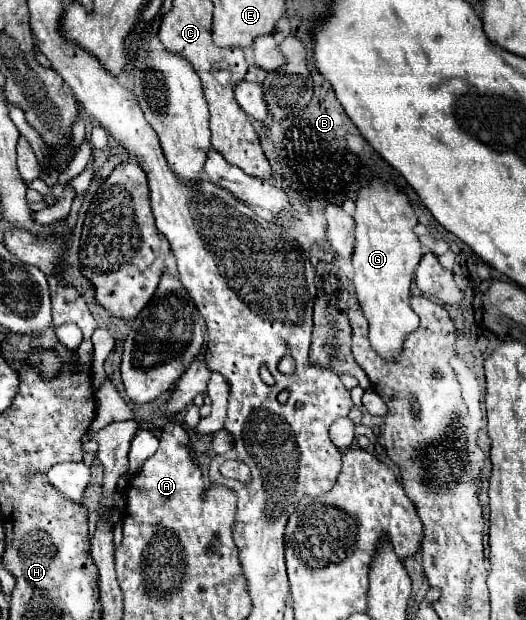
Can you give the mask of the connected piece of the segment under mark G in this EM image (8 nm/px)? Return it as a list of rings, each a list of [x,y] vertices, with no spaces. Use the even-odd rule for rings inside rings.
[[[371,178],[359,188],[355,200],[355,248],[353,248],[353,286],[361,302],[363,314],[369,322],[369,340],[379,356],[395,358],[407,334],[415,332],[419,318],[409,306],[409,286],[413,272],[423,258],[423,246],[413,232],[417,216],[411,208],[407,194],[403,194],[393,182]]]

